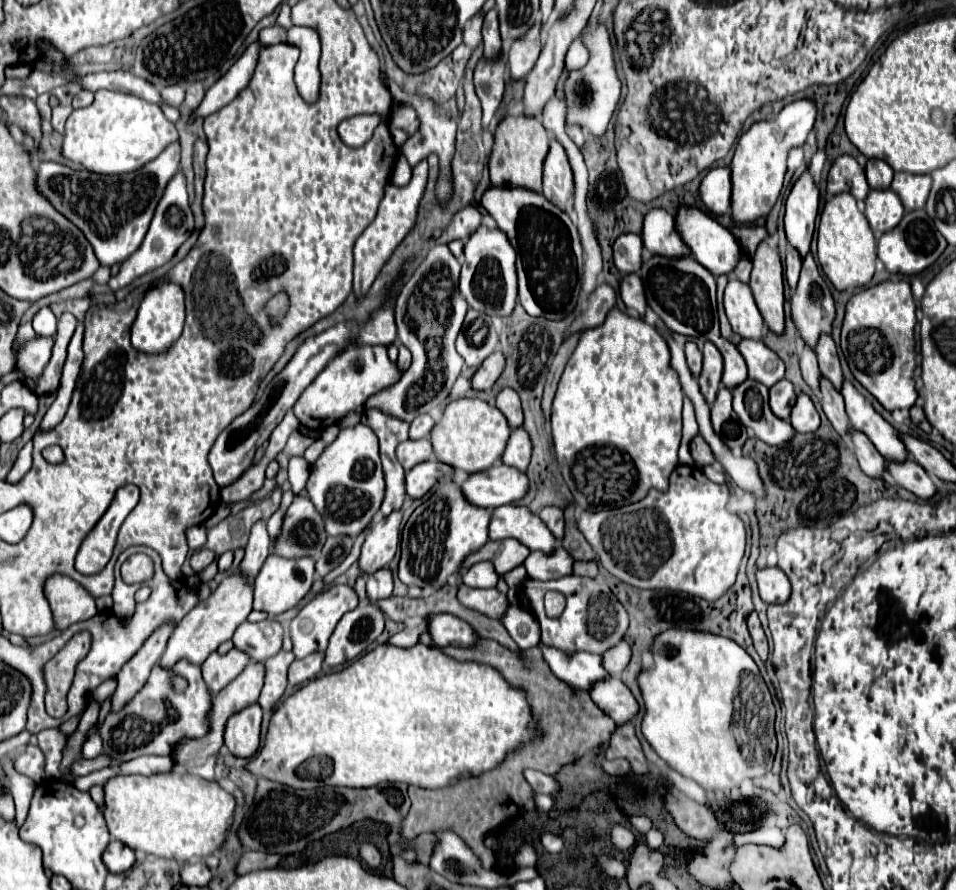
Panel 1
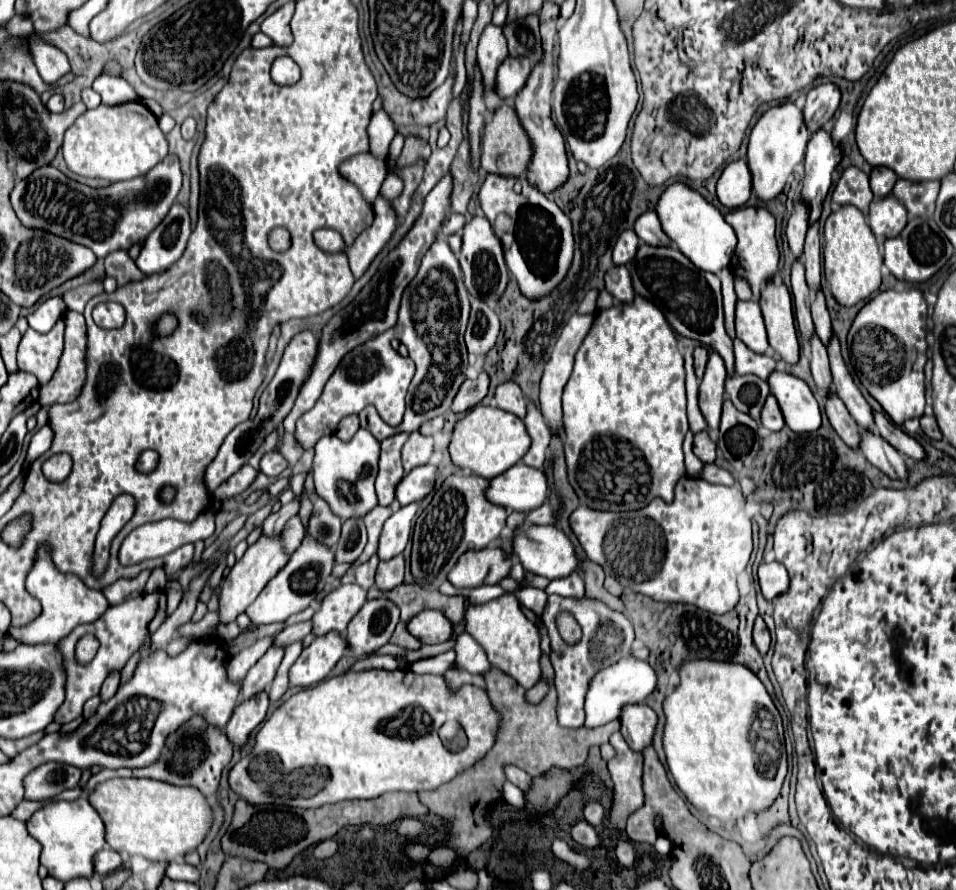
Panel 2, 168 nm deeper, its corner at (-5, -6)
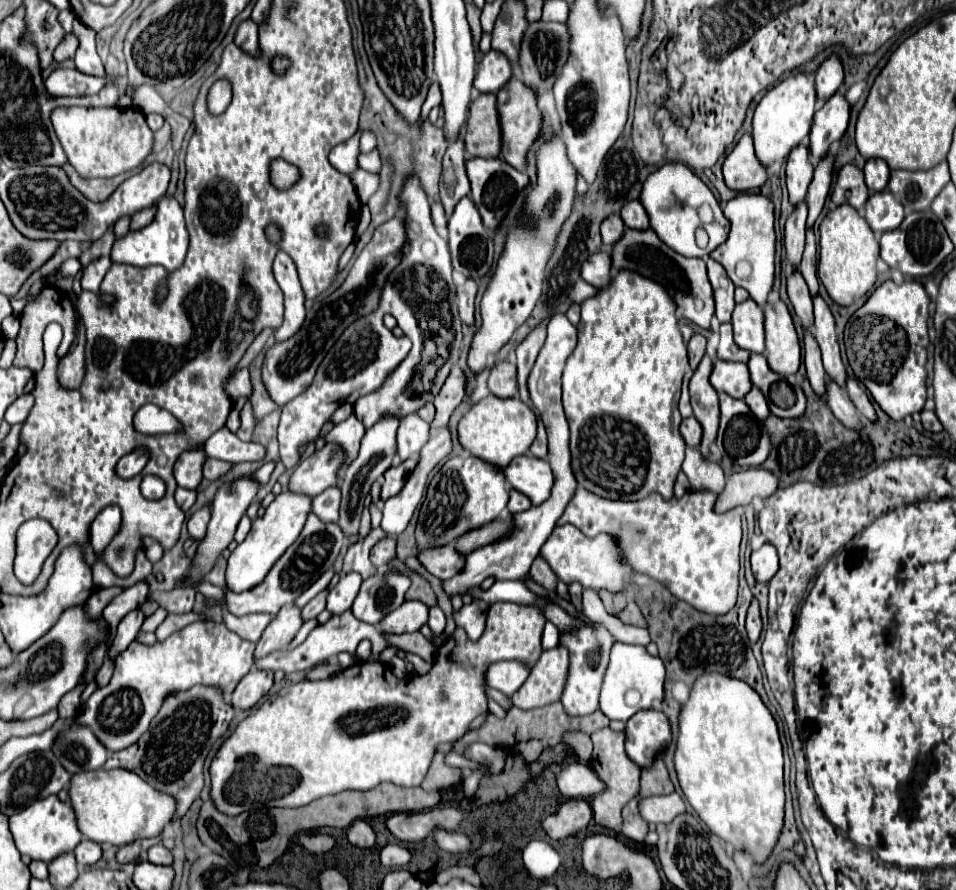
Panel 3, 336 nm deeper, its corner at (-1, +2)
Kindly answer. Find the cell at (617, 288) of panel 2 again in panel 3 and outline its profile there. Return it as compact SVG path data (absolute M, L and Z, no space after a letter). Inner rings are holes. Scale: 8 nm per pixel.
M601 250L593 256L589 256L589 260L581 268L581 276L583 276L583 280L593 284L595 288L609 286L609 282L613 278L613 274L611 274L611 254Z

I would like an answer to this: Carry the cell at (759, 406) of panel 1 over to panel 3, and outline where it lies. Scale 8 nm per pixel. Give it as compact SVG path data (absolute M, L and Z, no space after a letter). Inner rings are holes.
M715 360L711 372L711 384L717 392L727 392L729 396L735 398L745 398L747 392L753 388L747 364L723 362L723 360Z

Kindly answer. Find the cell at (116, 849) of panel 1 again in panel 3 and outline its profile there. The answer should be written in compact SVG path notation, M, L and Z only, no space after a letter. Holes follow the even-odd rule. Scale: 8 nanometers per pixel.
M83 840L83 844L79 844L75 848L75 858L77 858L77 864L83 864L83 866L93 866L101 860L103 856L103 850L97 842L91 842L91 840Z

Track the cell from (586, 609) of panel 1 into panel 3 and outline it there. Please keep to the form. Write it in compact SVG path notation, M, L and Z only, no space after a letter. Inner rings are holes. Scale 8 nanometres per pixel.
M585 622L581 628L573 628L569 632L561 632L559 644L563 644L571 652L571 668L567 670L567 684L561 696L561 704L569 716L585 716L597 710L601 678L609 662L609 652L617 640L601 622Z

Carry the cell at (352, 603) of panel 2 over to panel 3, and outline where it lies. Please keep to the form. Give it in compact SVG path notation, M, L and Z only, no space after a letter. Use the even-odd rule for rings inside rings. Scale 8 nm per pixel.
M349 572L349 574L341 574L339 584L329 592L327 596L327 610L331 614L343 614L345 610L351 608L359 588L361 588L361 576L357 572Z

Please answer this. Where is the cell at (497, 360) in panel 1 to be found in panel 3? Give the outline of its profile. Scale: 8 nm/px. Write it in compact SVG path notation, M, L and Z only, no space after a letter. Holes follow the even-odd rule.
M453 366L447 382L443 384L439 396L435 398L435 408L437 408L437 416L431 424L431 428L443 428L449 422L451 412L461 404L463 396L465 396L465 382L467 376L459 366Z

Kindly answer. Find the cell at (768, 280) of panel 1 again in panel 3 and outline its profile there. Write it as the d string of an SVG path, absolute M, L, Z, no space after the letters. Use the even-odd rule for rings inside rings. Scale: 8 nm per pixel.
M783 300L765 304L765 344L767 362L777 374L795 374L801 362L799 338L791 320L791 314Z

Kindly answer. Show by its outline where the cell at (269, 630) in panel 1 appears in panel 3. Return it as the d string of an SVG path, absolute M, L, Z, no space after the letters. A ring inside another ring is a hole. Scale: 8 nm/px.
M327 590L319 592L319 594L301 610L301 618L303 618L303 620L311 620L311 618L315 618L321 610L325 610L325 598L327 598Z

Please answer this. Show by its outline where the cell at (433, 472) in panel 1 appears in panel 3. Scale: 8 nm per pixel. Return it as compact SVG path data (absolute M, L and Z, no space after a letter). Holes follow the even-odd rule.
M409 458L409 460L401 462L399 466L391 466L385 472L385 484L383 484L383 490L381 490L381 500L397 496L403 490L403 484L407 480L407 472L411 472L411 468L415 468L415 464L417 464L417 460Z

